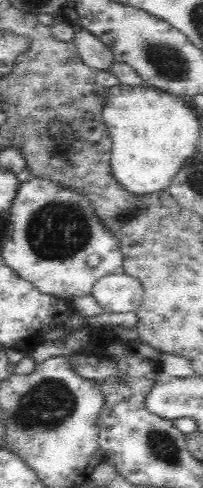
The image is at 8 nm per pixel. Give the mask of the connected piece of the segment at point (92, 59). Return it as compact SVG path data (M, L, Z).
M78 24L73 26L75 51L82 61L91 68L98 71L108 70L114 62L113 52L104 44L100 38L92 35L86 28L81 28Z

